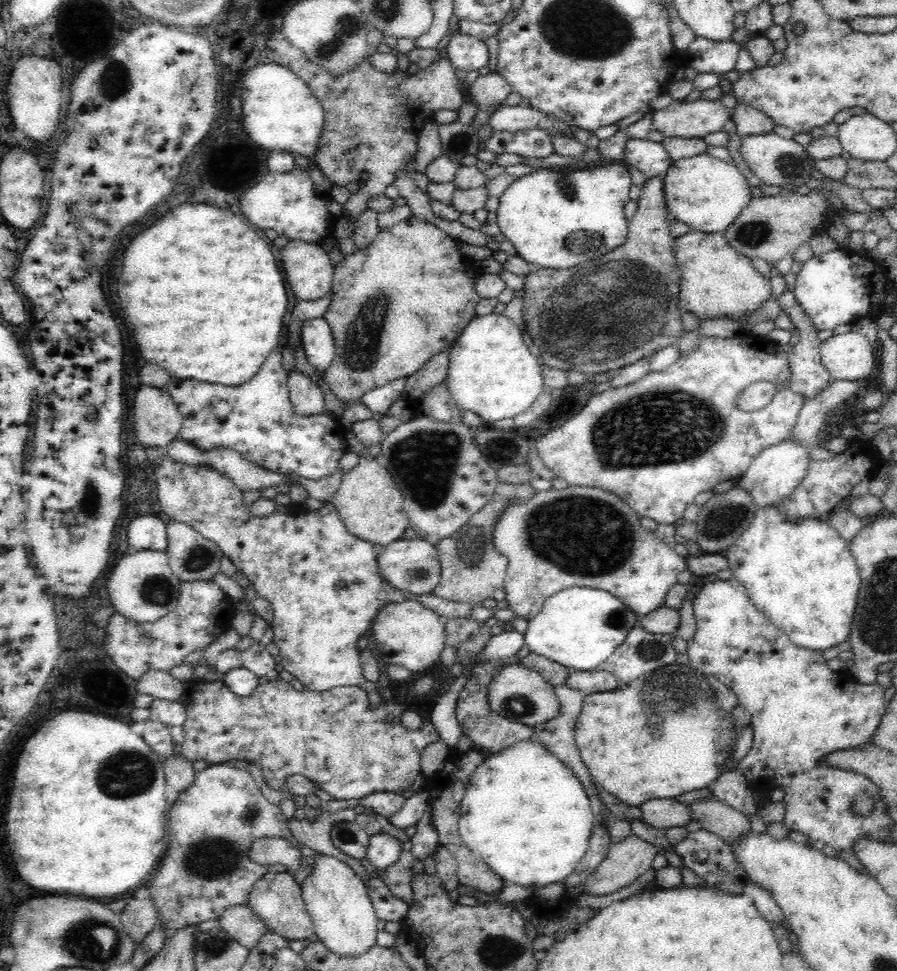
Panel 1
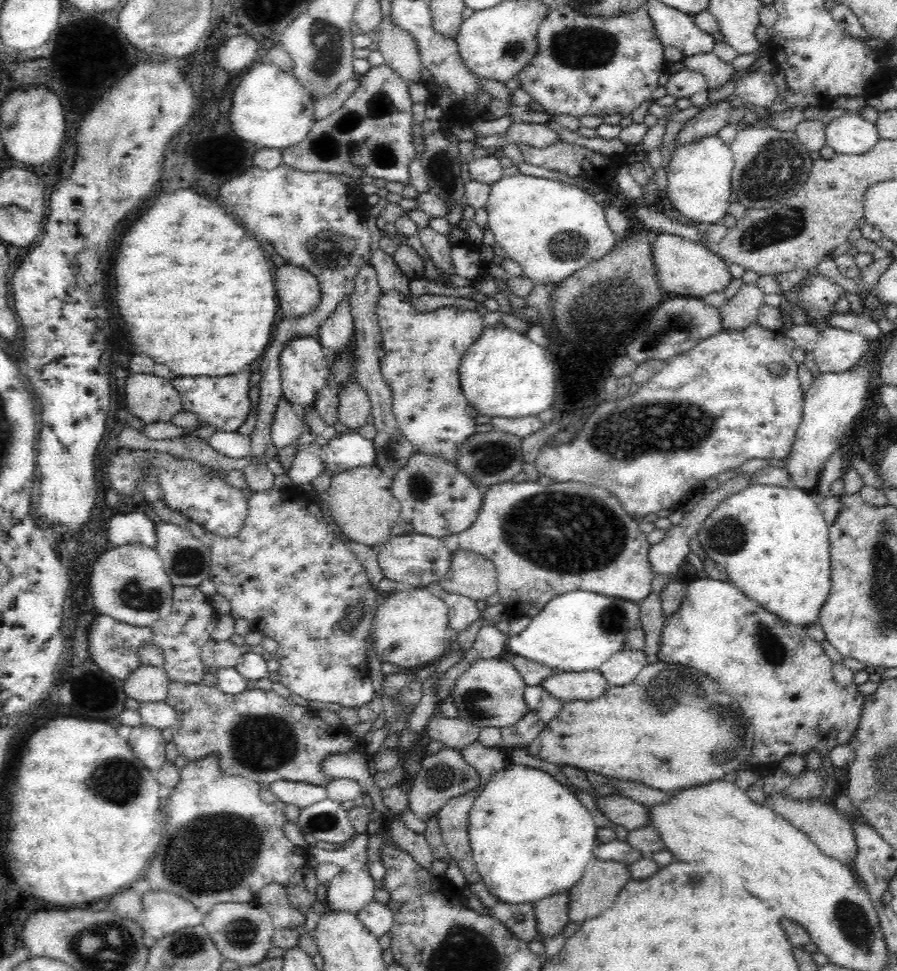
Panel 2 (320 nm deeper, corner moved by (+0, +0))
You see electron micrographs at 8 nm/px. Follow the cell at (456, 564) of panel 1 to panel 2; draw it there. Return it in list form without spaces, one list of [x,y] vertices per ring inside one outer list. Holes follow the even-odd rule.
[[[453,550],[448,573],[439,580],[440,586],[472,600],[484,600],[496,594],[498,574],[494,563],[480,554]]]

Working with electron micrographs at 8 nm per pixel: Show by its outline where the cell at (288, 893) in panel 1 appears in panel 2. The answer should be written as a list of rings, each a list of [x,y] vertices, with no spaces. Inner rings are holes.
[[[271,882],[263,886],[256,898],[256,904],[270,914],[276,928],[284,929],[298,925],[302,927],[305,924],[305,915],[291,906],[284,885]]]

